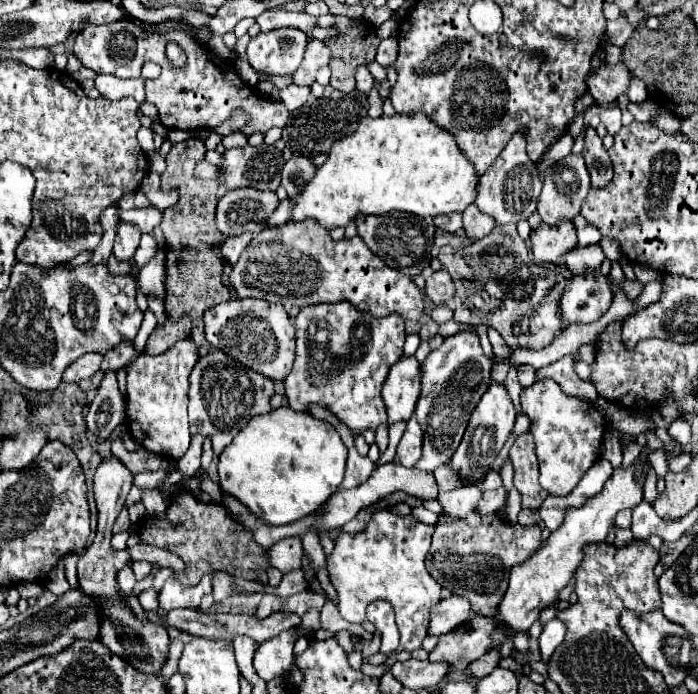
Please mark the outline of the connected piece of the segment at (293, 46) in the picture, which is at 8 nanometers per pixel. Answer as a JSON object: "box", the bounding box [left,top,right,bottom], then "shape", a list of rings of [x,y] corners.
{"box":[248,29,308,75],"shape":[[[300,29],[258,33],[248,45],[248,63],[266,75],[292,75],[302,63],[308,35]]]}

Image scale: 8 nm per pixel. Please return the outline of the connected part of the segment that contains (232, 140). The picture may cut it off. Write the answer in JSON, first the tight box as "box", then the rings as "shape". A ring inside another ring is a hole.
{"box":[222,132,248,149],"shape":[[[234,132],[231,133],[222,139],[222,144],[225,149],[230,148],[240,148],[245,146],[248,143],[248,137],[246,137],[243,133]]]}

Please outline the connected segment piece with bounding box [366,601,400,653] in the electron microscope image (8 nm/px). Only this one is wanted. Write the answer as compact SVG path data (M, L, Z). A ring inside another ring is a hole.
M374 601L367 607L366 616L370 623L376 625L376 629L382 633L382 647L380 653L392 653L398 649L398 627L394 623L394 611L392 605L386 601Z

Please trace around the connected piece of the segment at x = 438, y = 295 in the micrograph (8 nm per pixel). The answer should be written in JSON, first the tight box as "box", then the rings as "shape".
{"box":[426,269,454,305],"shape":[[[440,269],[426,277],[426,295],[434,305],[444,305],[454,295],[454,283],[448,271]]]}

